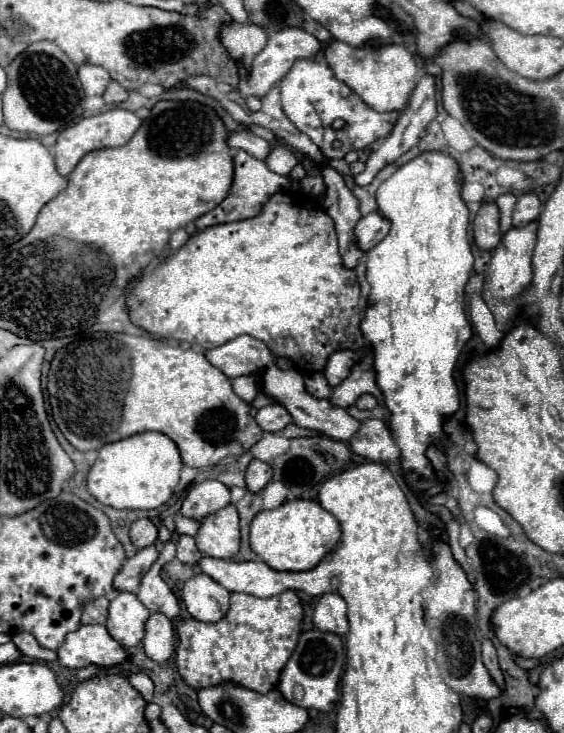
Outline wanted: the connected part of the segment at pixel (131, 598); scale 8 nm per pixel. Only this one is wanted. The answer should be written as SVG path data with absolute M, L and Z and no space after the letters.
M119 593L109 603L107 631L123 647L135 647L143 639L143 625L149 617L149 609L137 599L135 593Z

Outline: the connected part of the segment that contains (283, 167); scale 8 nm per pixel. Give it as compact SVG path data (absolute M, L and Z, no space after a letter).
M275 147L275 149L271 149L271 153L269 153L269 157L265 159L265 163L267 163L267 167L273 171L273 173L277 173L277 175L289 175L289 171L297 165L297 159L295 159L295 155L287 149L287 147Z

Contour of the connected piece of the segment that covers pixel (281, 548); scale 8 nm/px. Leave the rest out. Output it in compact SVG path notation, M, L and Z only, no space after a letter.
M293 499L277 509L261 511L251 521L251 549L277 571L307 571L313 569L339 541L339 521L325 511L317 501Z

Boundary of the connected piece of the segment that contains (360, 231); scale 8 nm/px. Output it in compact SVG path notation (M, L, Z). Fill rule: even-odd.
M379 211L361 217L361 221L353 229L353 233L357 237L357 247L363 253L373 249L373 245L377 245L387 235L387 231L389 231L389 221L383 219L383 215Z

